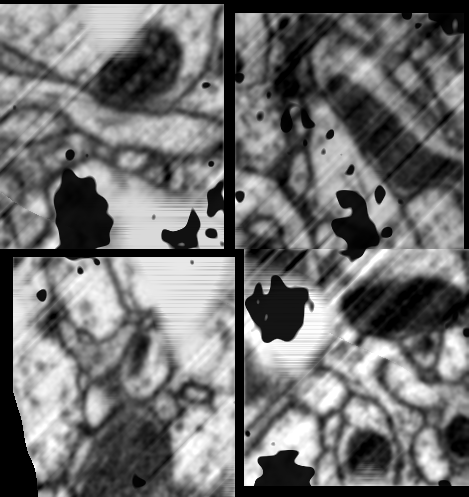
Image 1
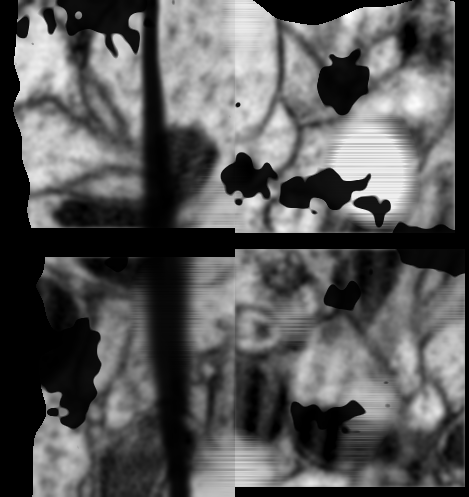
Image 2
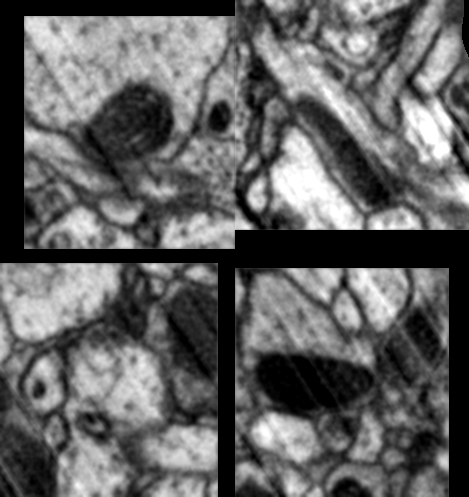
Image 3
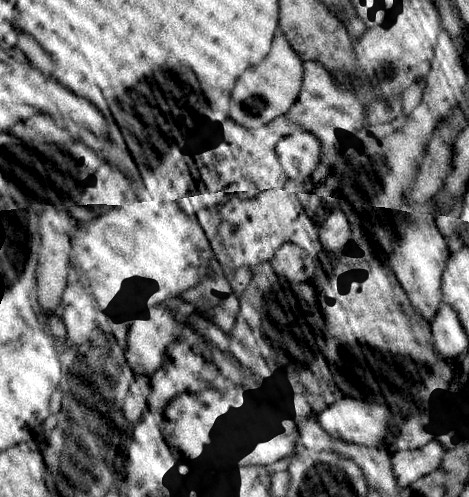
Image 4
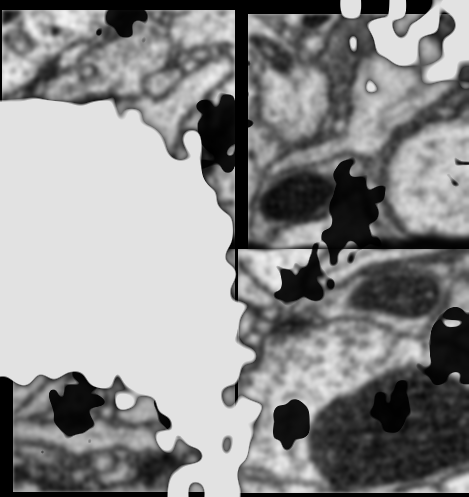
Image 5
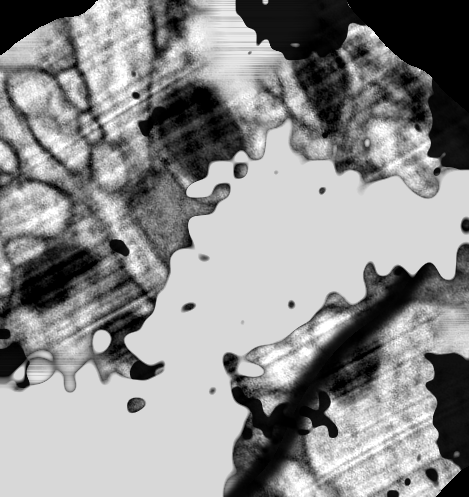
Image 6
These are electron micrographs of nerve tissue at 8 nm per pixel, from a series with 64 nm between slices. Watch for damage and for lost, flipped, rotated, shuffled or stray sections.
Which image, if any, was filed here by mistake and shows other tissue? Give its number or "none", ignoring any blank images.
5

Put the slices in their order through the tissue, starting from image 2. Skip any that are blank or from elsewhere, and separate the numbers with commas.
2, 4, 3, 1, 6

